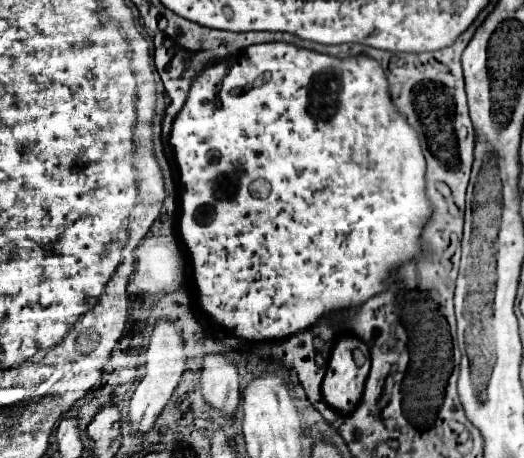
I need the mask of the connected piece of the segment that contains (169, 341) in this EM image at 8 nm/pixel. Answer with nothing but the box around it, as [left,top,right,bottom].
[129,318,185,434]

